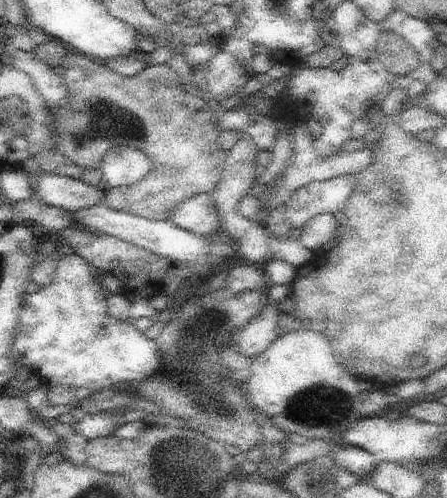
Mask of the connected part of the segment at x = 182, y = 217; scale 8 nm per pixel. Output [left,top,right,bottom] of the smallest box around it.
[170,195,220,235]

